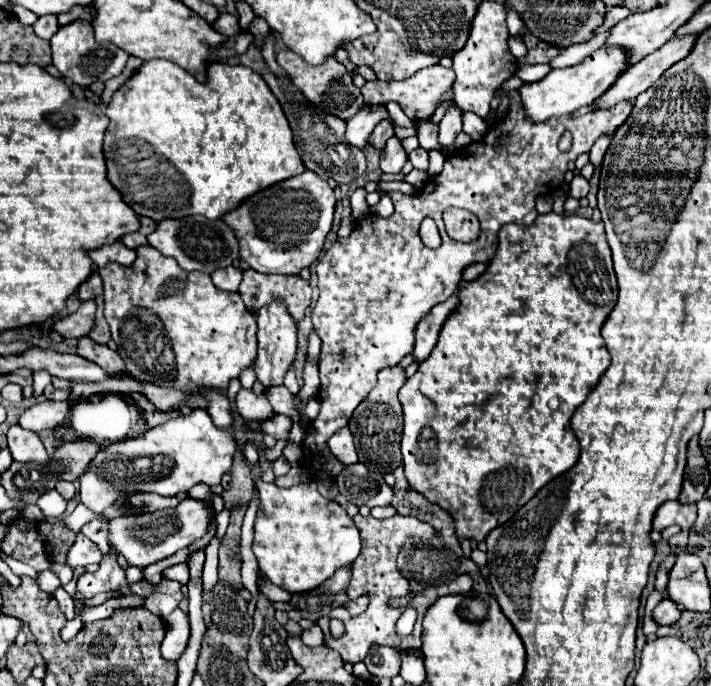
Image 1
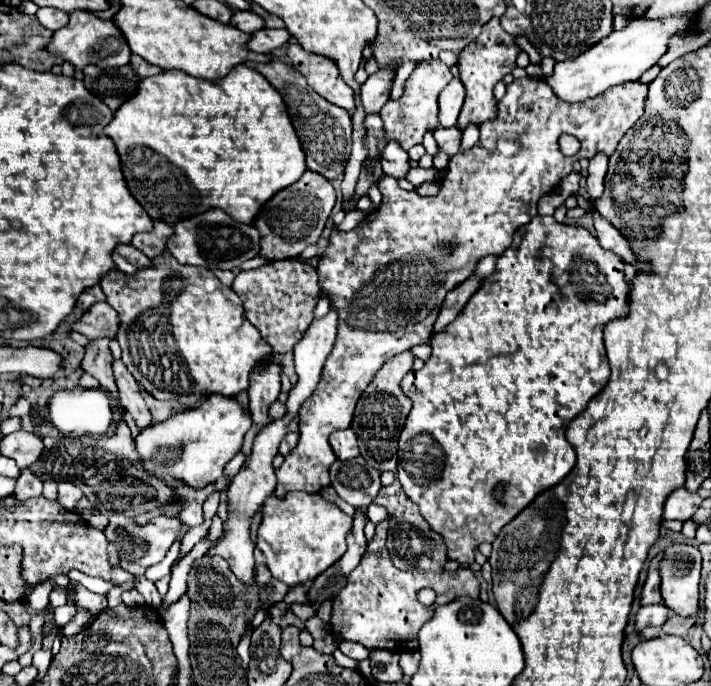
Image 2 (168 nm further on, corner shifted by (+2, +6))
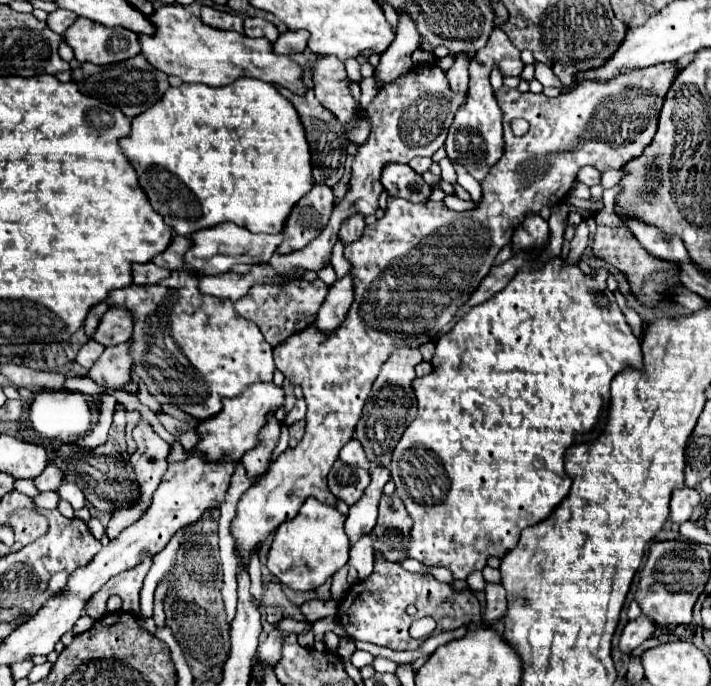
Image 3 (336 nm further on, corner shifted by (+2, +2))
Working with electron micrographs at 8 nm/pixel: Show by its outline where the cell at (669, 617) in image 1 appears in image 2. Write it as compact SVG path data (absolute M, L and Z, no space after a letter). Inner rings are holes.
M653 604L653 606L643 606L637 616L635 616L635 630L641 632L647 626L663 626L667 620L667 610L661 604Z

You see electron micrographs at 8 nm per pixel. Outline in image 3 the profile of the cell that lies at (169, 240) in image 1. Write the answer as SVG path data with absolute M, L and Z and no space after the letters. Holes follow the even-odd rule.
M223 222L209 230L197 230L197 234L191 236L193 246L183 254L183 260L193 266L201 276L217 276L223 272L229 272L235 264L255 264L255 262L269 262L275 254L275 248L281 244L281 234L251 234L249 230Z

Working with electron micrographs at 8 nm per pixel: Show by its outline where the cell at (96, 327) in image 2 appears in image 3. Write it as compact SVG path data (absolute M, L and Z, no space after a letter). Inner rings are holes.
M109 308L101 318L101 326L97 326L93 340L103 346L115 346L127 342L131 338L131 332L133 332L131 314L125 308Z

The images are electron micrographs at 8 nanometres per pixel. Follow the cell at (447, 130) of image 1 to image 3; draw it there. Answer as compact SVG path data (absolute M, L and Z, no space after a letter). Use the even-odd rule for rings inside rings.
M455 54L455 64L453 64L453 68L447 70L447 80L449 80L449 86L453 92L467 92L467 88L469 88L467 66L469 66L469 56Z

